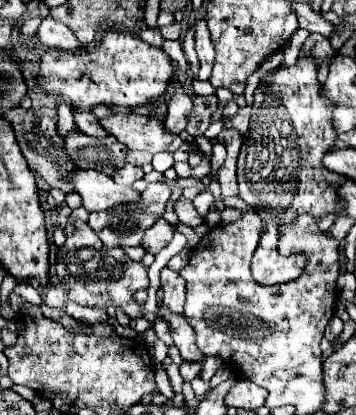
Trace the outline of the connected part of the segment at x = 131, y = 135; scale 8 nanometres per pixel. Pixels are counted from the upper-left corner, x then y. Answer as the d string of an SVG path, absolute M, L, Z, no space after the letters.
M117 111L109 115L107 119L99 119L99 125L113 135L119 143L123 143L127 149L139 149L139 151L149 151L149 153L159 153L159 151L185 151L185 153L201 153L201 149L189 147L181 137L165 133L163 123L157 119L151 119L147 115L129 111Z

